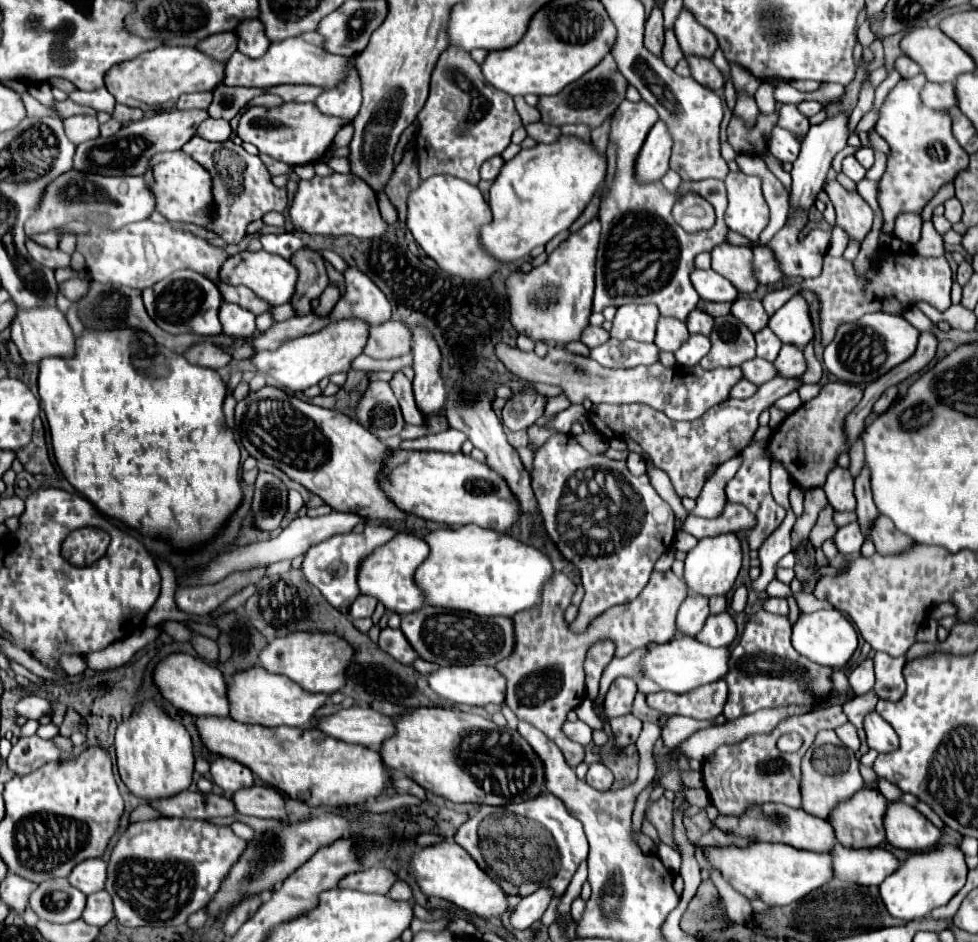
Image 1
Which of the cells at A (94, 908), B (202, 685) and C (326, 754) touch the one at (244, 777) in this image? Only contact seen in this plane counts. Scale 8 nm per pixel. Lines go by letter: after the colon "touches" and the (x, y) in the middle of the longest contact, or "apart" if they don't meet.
A: apart
B: apart
C: touches (239, 762)

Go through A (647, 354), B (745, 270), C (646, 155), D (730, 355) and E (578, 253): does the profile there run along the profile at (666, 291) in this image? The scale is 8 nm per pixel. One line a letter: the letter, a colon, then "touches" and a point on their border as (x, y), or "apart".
A: apart
B: touches (718, 244)
C: touches (637, 155)
D: apart
E: touches (600, 232)

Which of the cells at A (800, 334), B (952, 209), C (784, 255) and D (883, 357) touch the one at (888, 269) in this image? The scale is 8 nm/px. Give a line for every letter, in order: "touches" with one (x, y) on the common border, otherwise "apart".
A: touches (784, 302)
B: apart
C: touches (820, 270)
D: touches (864, 314)

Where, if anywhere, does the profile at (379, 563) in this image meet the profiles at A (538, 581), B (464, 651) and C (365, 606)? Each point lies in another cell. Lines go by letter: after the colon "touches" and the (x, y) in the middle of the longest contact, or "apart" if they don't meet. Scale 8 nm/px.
A: touches (418, 567)
B: touches (414, 611)
C: touches (371, 596)

